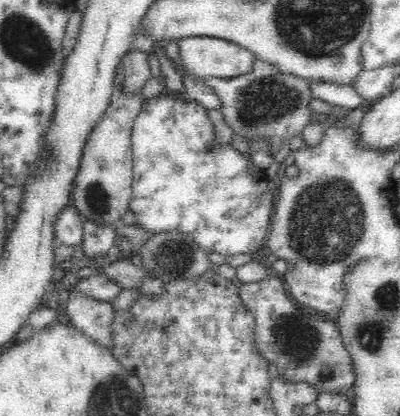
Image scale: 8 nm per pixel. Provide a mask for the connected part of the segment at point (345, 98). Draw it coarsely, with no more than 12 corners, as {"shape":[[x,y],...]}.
{"shape":[[312,81],[314,98],[345,110],[364,100],[350,85]]}

